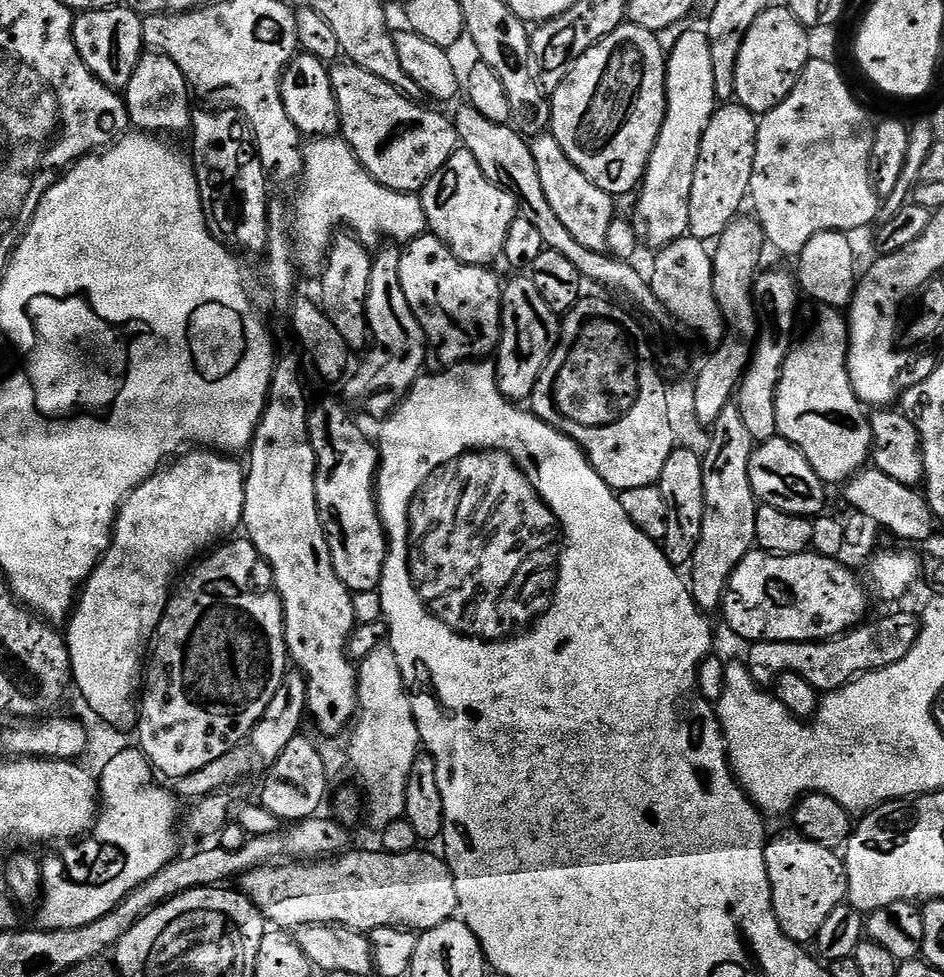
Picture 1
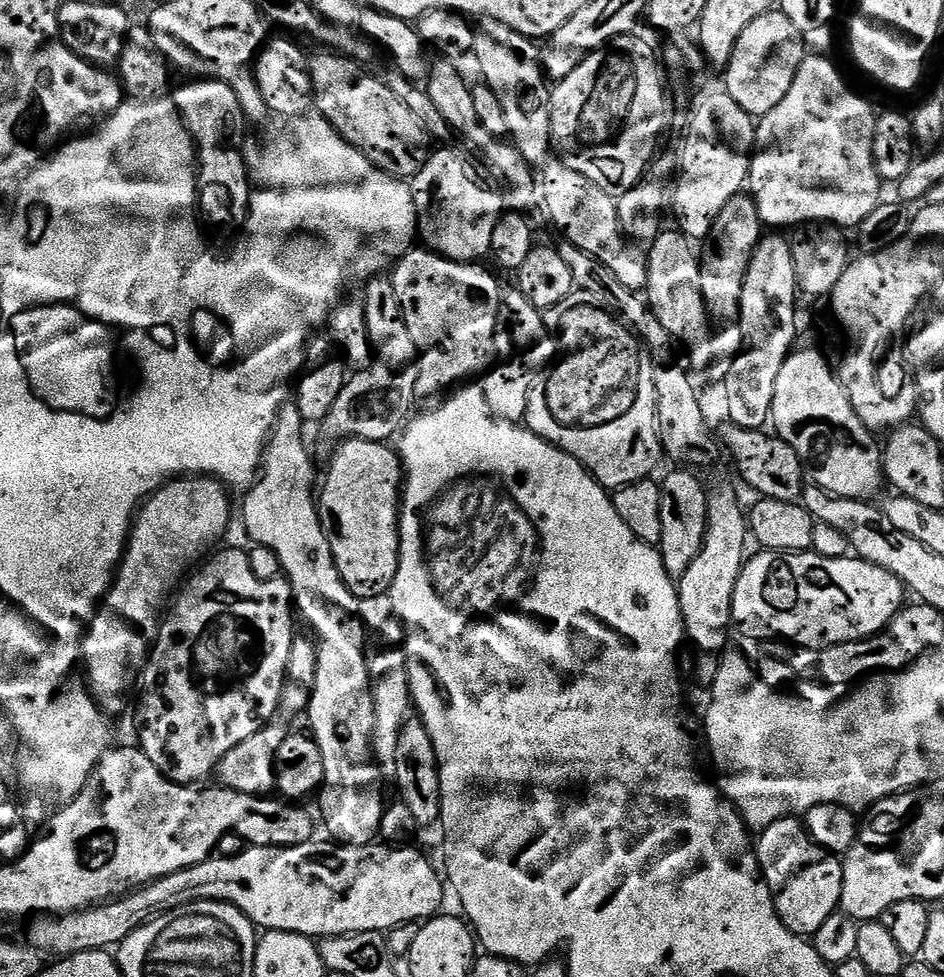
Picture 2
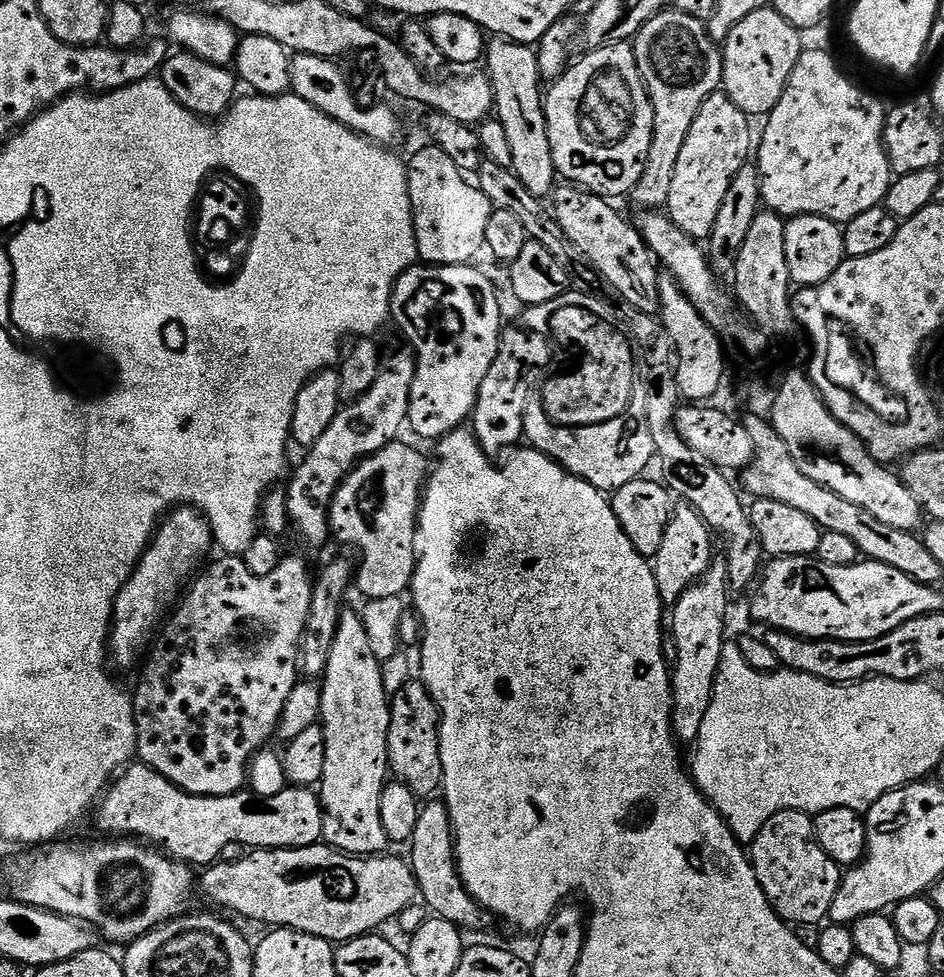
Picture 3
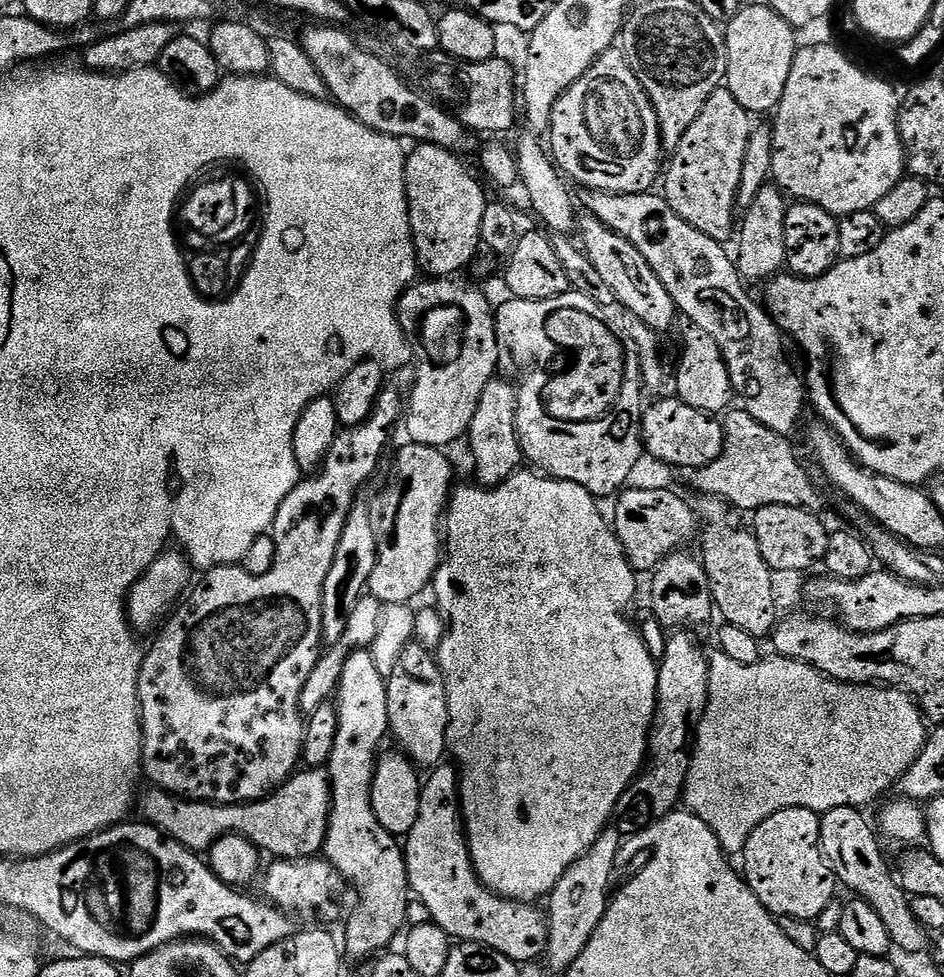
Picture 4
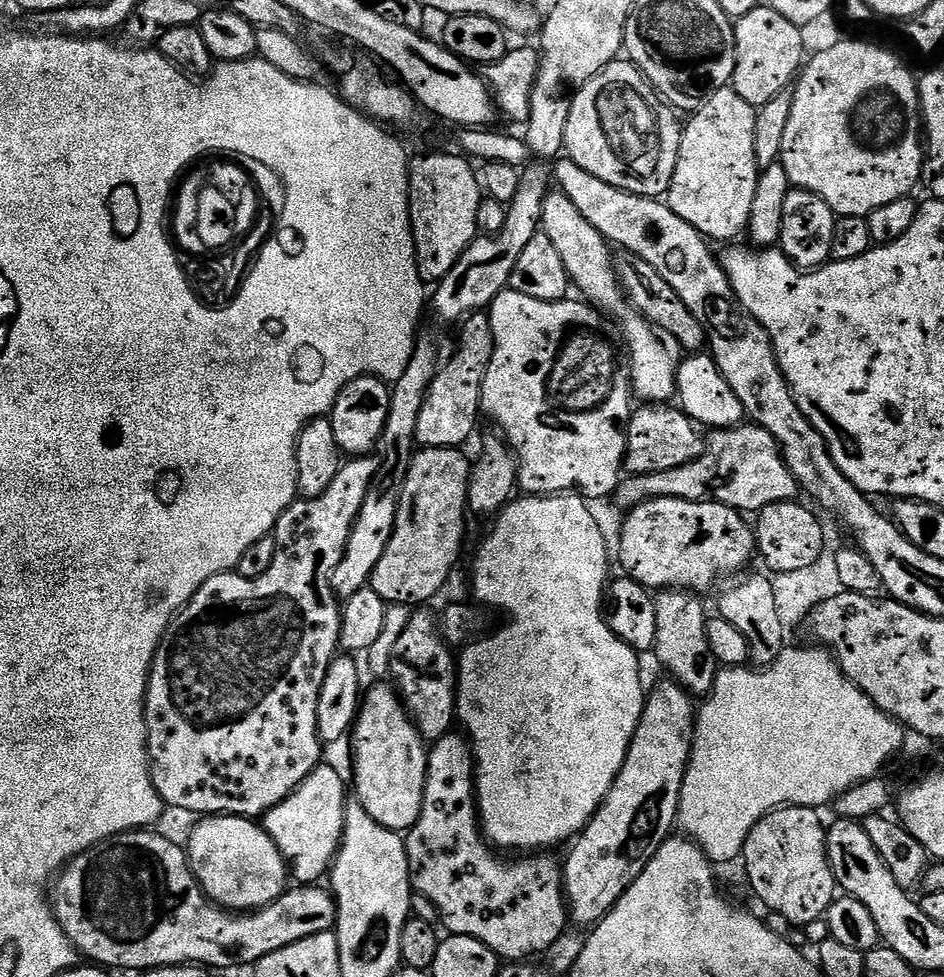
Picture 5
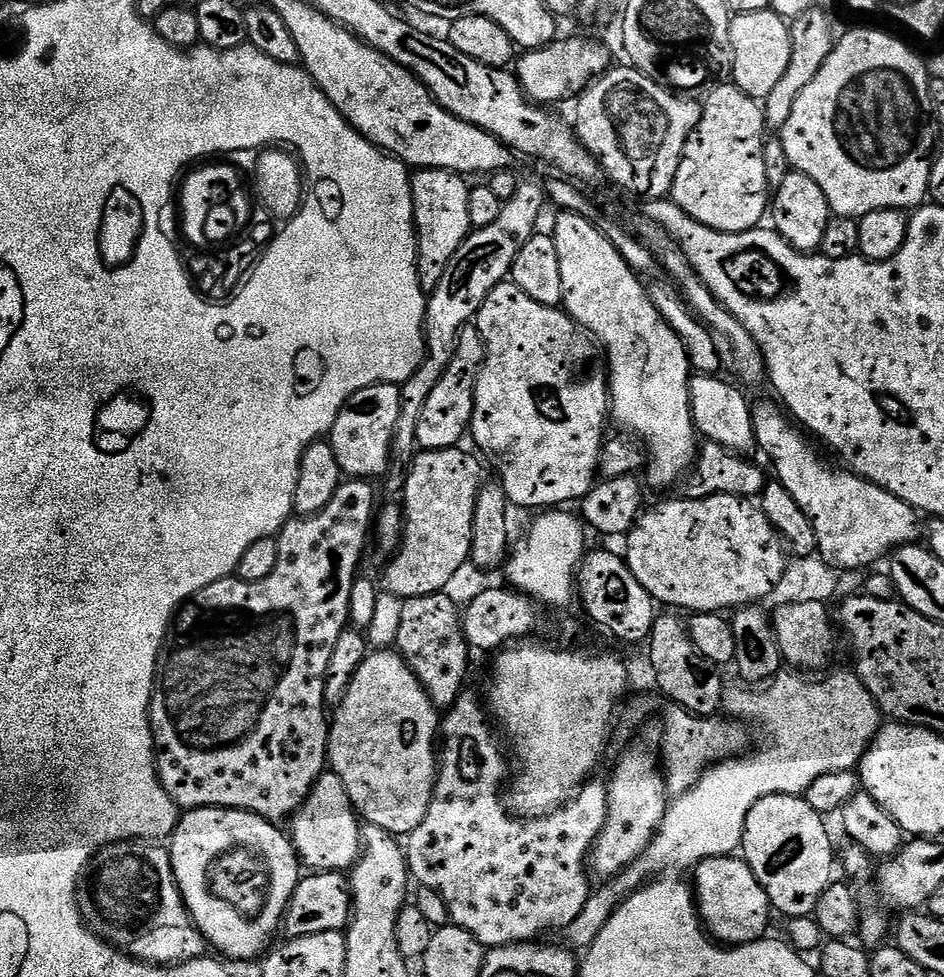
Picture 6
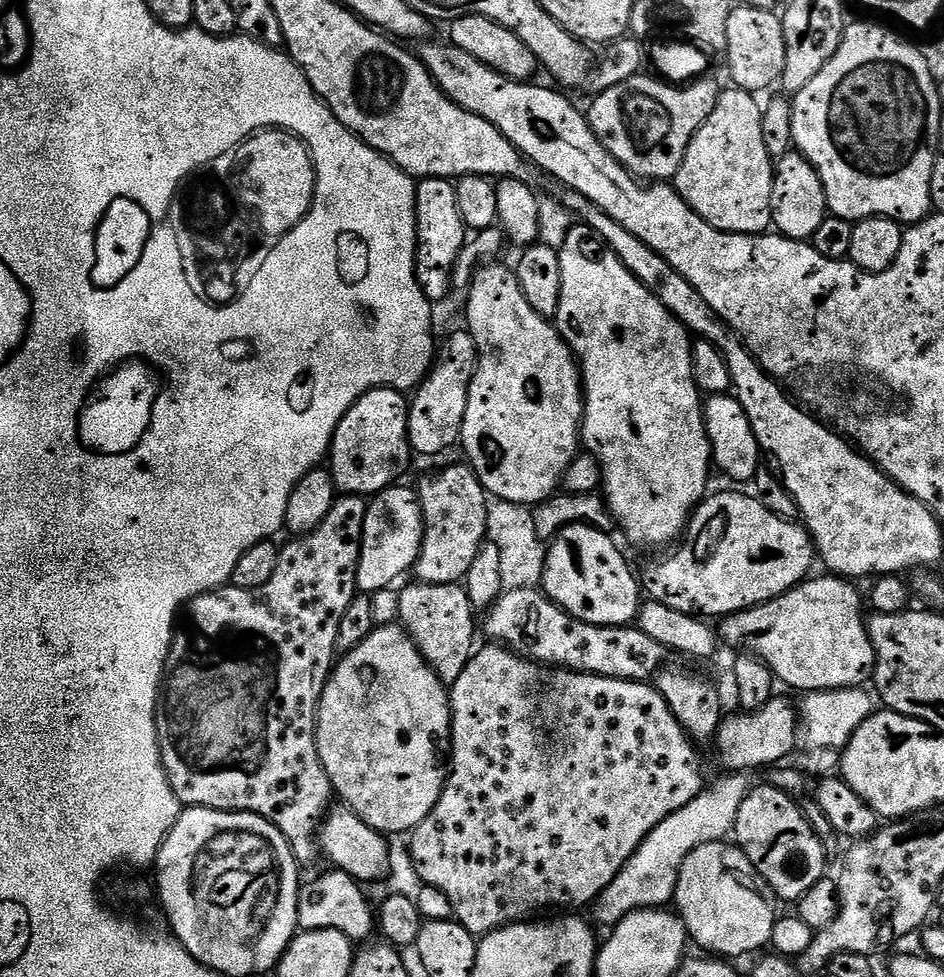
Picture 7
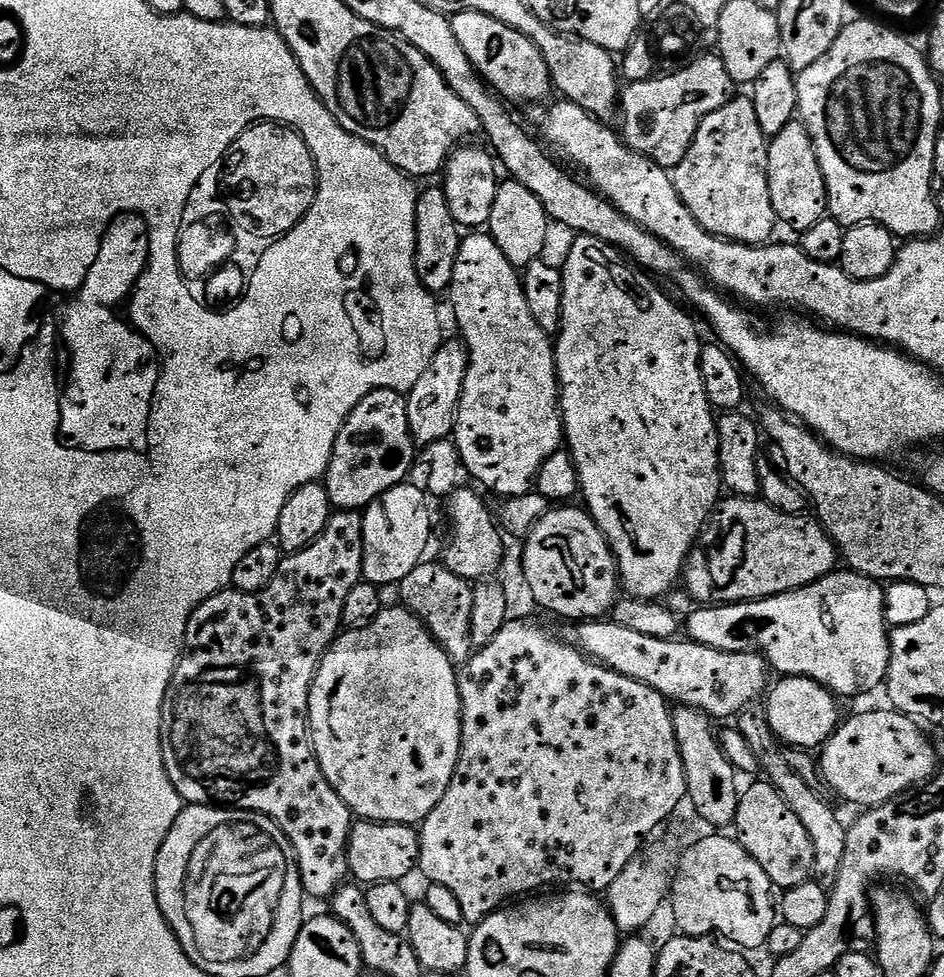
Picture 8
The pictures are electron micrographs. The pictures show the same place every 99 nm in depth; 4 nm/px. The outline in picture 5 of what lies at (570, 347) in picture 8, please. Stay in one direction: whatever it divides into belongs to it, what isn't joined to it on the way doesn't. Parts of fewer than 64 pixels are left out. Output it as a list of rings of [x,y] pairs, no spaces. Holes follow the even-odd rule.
[[[559,190],[550,191],[542,202],[540,228],[542,233],[554,242],[554,247],[558,250],[562,264],[568,272],[568,279],[575,290],[577,288],[581,292],[579,295],[605,317],[613,321],[620,320],[618,332],[630,357],[633,393],[639,399],[641,396],[641,401],[644,402],[671,401],[676,396],[677,365],[674,360],[672,364],[672,356],[668,353],[667,346],[660,341],[661,333],[653,328],[649,320],[645,320],[639,312],[630,307],[624,289],[620,287],[620,280],[616,276],[614,252],[611,252],[613,249],[609,241],[605,240],[598,230],[594,230],[594,226],[590,226],[586,218],[582,218],[582,213],[574,207],[574,202],[570,202],[570,198],[566,198],[566,194]]]

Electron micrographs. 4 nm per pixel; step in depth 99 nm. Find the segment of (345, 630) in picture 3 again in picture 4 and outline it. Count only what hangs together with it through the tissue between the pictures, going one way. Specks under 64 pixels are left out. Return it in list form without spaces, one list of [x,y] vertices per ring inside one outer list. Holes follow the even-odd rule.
[[[371,651],[350,654],[334,695],[338,738],[334,738],[334,754],[326,765],[328,783],[332,786],[332,814],[328,817],[322,856],[336,868],[345,885],[356,887],[360,901],[353,912],[351,909],[347,913],[348,925],[344,928],[342,948],[347,955],[349,952],[354,959],[364,961],[383,953],[387,949],[384,947],[396,935],[401,935],[410,899],[401,841],[378,822],[372,805],[372,779],[382,752],[380,743],[384,736],[386,740],[389,735],[387,689],[386,680],[378,674]]]

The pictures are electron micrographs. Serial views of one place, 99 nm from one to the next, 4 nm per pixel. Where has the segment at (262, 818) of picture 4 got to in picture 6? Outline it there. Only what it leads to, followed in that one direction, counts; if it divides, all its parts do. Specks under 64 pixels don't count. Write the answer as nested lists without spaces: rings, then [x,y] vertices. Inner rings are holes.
[[[325,770],[316,779],[316,785],[313,786],[306,802],[297,810],[295,816],[291,817],[291,824],[292,846],[301,861],[307,867],[309,864],[309,869],[318,872],[347,873],[359,860],[362,851],[362,820],[346,794],[346,786],[342,786],[342,778],[338,778],[336,772]]]

